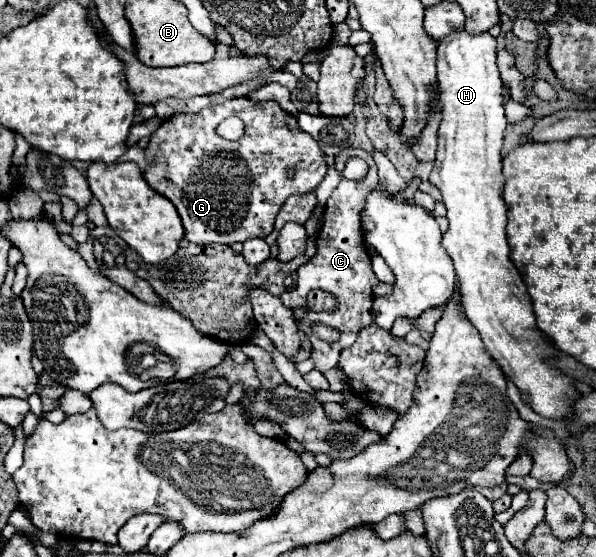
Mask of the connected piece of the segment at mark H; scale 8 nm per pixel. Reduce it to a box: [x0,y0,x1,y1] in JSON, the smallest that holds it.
[430,28,576,418]

